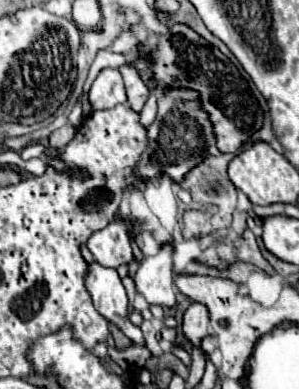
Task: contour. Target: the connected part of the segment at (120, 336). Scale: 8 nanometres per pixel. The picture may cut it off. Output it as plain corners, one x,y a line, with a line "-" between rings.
109,323
109,330
112,333
112,336
115,341
115,347
117,349
125,349
128,345
131,345
131,341
119,330
119,328
112,324

